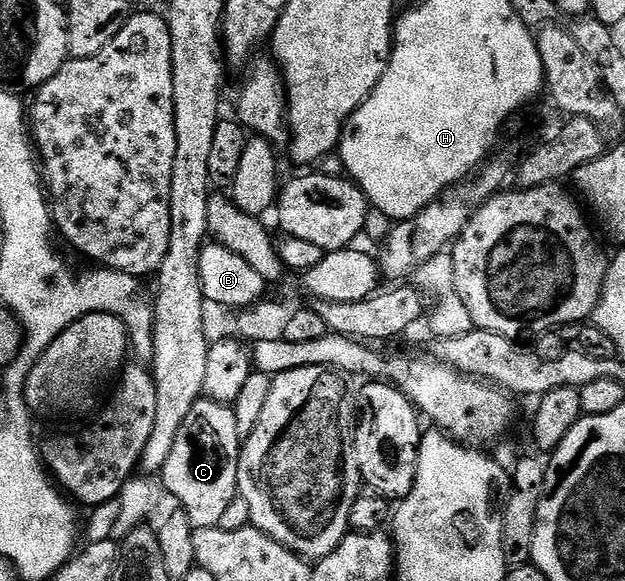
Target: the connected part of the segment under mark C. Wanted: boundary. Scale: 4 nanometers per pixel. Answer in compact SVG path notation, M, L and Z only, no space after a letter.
M200 399L177 431L169 459L161 474L163 485L176 497L195 529L214 529L236 504L239 492L239 450L241 438L232 406Z

